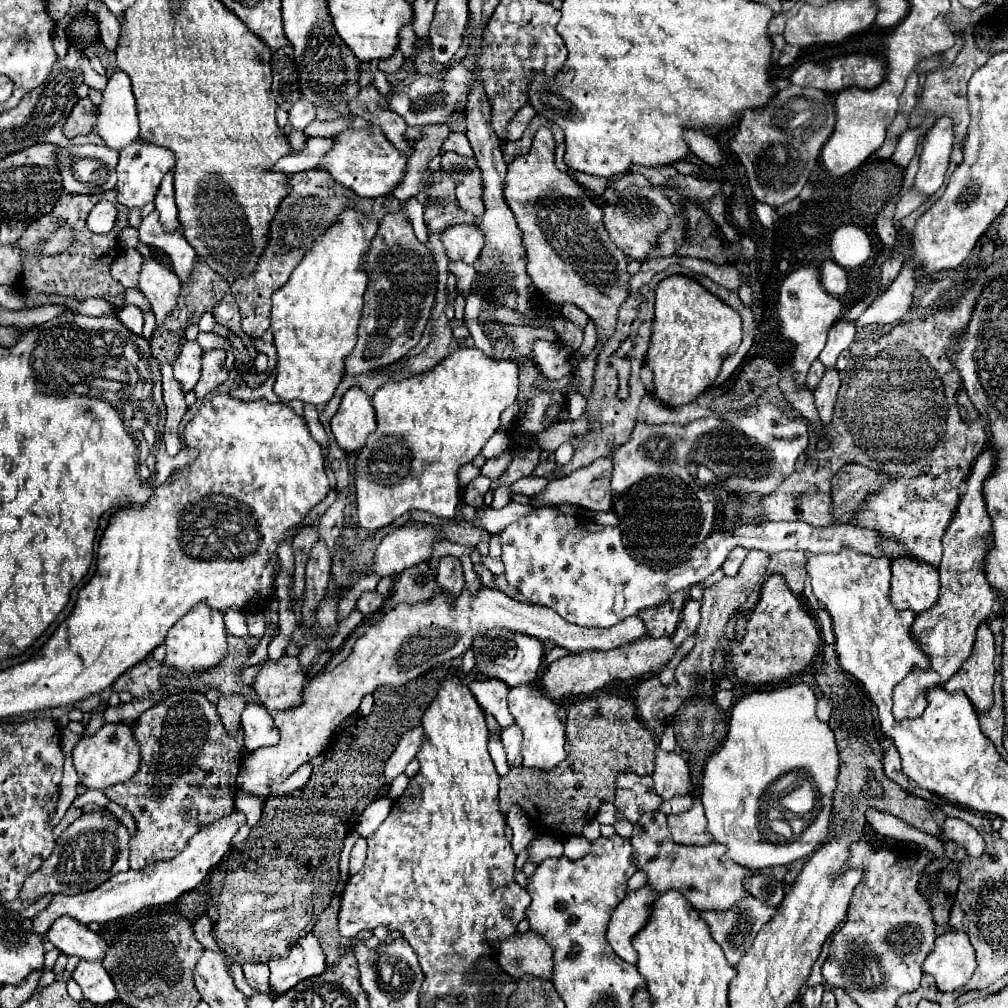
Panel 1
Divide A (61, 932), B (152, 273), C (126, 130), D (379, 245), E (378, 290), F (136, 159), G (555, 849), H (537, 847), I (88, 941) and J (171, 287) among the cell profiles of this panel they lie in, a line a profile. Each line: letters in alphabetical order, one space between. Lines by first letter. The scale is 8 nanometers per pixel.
A I
B J
C
D E
F
G H

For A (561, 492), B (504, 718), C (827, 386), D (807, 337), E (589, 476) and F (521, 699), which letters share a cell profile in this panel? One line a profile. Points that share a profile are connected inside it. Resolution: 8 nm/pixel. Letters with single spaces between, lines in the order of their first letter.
A E
B
C
D
F

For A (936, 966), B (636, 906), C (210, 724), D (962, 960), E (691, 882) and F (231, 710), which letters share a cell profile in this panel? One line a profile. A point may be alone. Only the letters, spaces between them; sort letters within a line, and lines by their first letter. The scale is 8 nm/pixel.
A D
B
C
E
F

